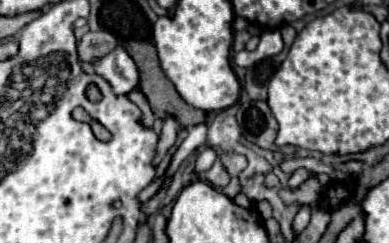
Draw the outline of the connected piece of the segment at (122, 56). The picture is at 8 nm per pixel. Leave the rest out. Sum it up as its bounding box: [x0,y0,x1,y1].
[94,45,138,95]

